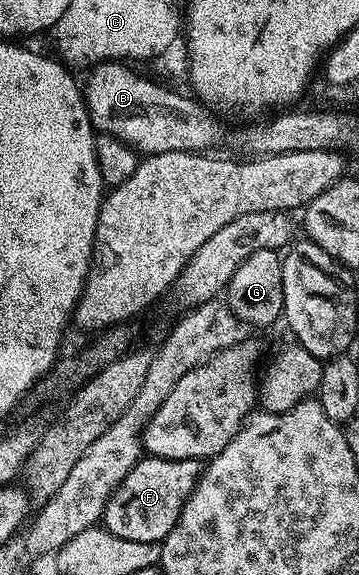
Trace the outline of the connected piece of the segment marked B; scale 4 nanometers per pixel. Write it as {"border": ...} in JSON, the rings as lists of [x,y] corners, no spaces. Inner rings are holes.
{"border":[[[103,62],[95,64],[89,69],[90,77],[84,80],[84,95],[86,108],[90,111],[90,122],[99,133],[120,138],[130,145],[135,152],[154,156],[160,150],[191,150],[205,153],[214,150],[217,144],[226,140],[226,128],[222,124],[214,124],[215,117],[208,114],[207,107],[199,103],[193,95],[181,96],[146,76],[133,72],[131,65],[126,62]]]}

